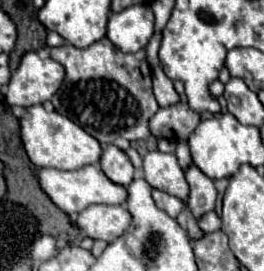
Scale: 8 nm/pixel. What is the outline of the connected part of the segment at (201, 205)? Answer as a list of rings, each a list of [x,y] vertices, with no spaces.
[[[193,164],[185,172],[185,176],[187,176],[187,182],[189,182],[187,206],[189,206],[191,214],[195,216],[195,220],[199,222],[203,214],[207,214],[215,208],[217,190],[213,186],[213,180],[207,178],[205,174],[201,174],[201,170],[197,170],[197,166],[193,166]]]

